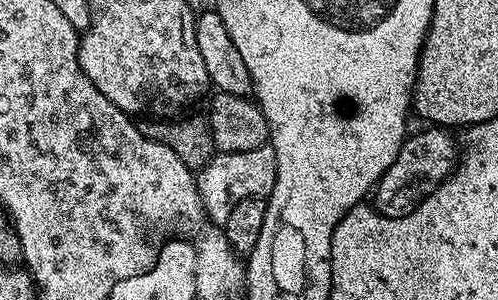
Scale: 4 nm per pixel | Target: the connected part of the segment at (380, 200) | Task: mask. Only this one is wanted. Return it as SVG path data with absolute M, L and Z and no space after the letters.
M426 127L423 133L411 132L402 142L392 167L384 171L372 193L373 208L380 215L403 217L416 211L422 200L432 191L436 191L441 181L445 181L453 173L454 166L460 160L460 149L459 146L454 146L453 139L446 133L449 132L442 127Z

